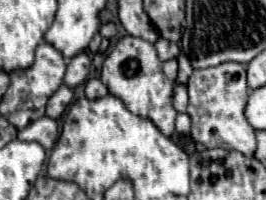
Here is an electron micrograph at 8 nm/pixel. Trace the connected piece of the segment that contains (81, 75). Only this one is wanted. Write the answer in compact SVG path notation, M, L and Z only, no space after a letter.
M85 52L71 58L71 62L67 64L67 72L65 72L65 84L69 88L77 88L79 84L83 84L87 80L89 66L91 66L91 60L89 60L89 56Z

